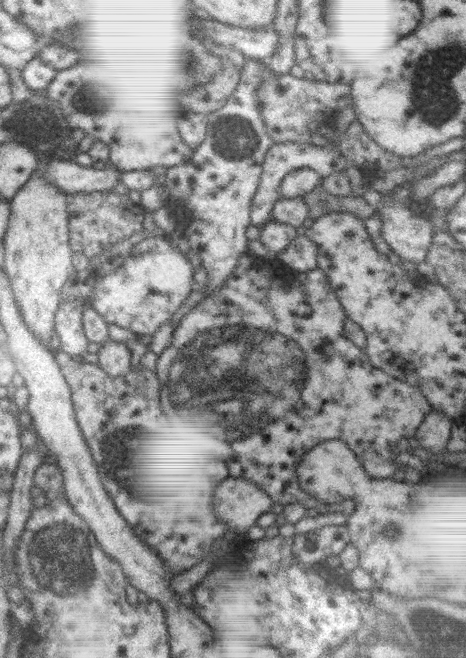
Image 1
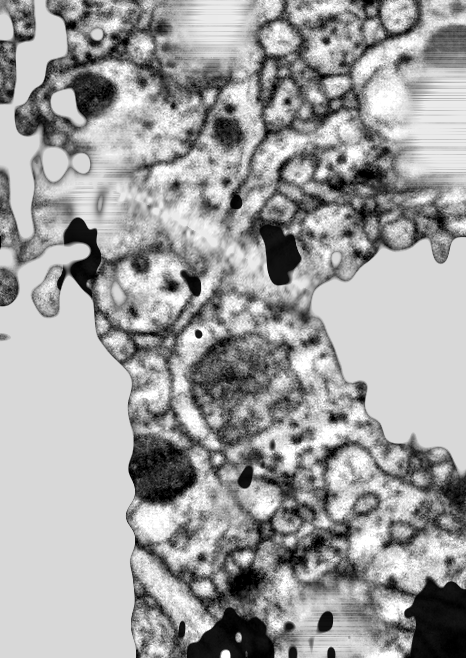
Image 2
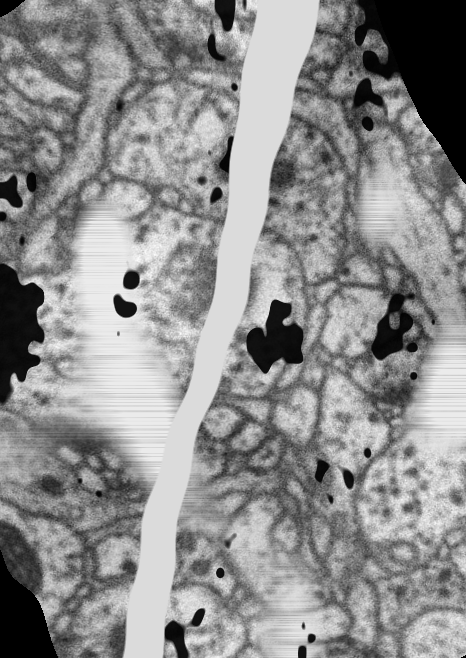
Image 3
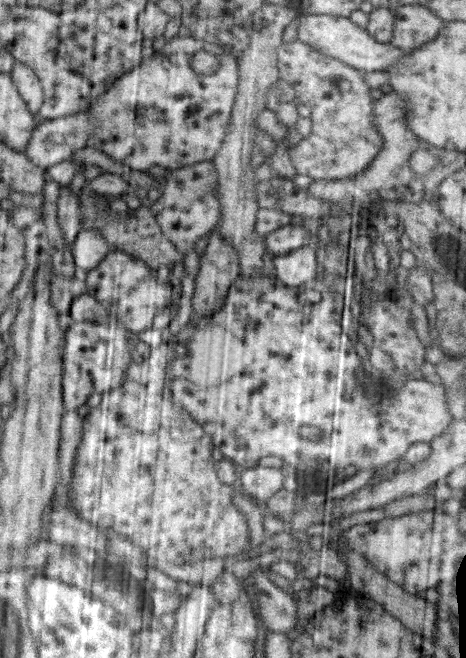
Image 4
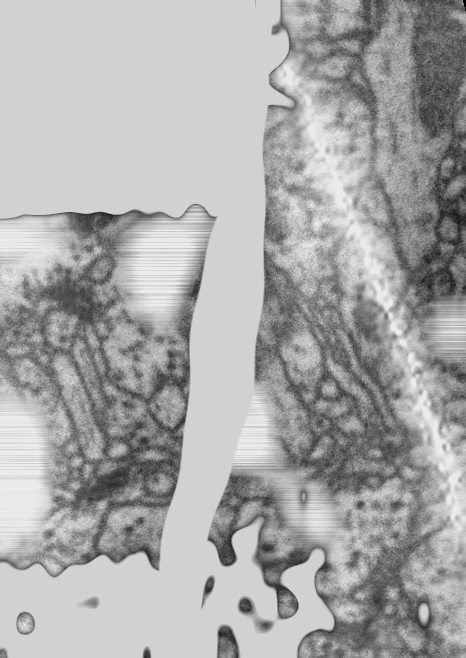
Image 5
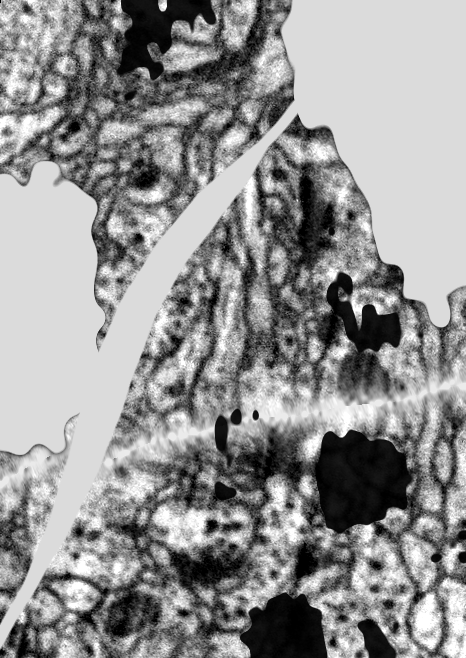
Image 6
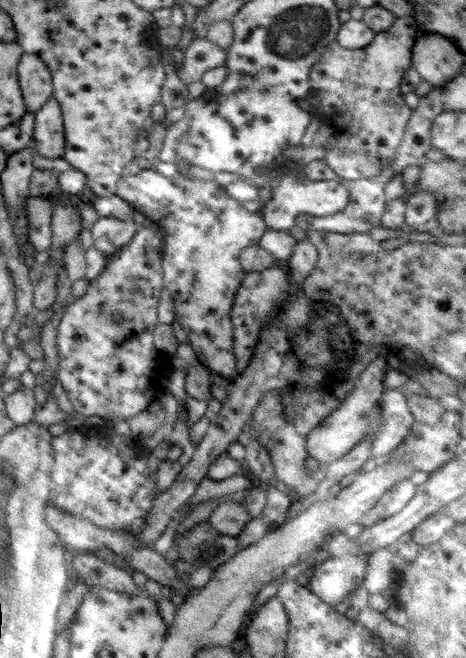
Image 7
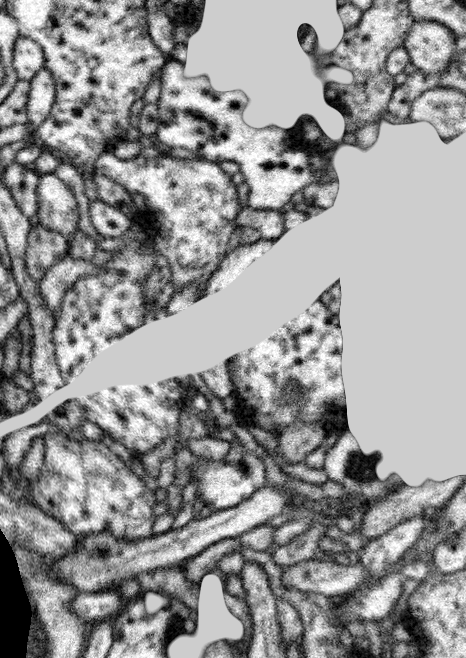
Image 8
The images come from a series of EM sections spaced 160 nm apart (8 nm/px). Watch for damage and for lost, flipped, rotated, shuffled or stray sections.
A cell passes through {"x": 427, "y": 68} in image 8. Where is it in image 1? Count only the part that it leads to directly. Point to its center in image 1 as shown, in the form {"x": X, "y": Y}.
{"x": 400, "y": 15}

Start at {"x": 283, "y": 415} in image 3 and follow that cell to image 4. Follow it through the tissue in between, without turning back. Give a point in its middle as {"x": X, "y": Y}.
{"x": 218, "y": 267}

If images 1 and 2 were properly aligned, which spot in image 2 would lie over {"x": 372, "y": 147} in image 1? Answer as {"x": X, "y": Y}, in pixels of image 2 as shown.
{"x": 364, "y": 143}

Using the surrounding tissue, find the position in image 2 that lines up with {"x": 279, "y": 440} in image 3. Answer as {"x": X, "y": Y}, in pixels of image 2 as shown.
{"x": 253, "y": 222}

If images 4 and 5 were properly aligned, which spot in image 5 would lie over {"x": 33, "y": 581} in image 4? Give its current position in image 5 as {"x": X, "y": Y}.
{"x": 381, "y": 30}

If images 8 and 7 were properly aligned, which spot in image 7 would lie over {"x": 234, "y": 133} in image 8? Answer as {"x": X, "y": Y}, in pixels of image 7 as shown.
{"x": 243, "y": 149}

